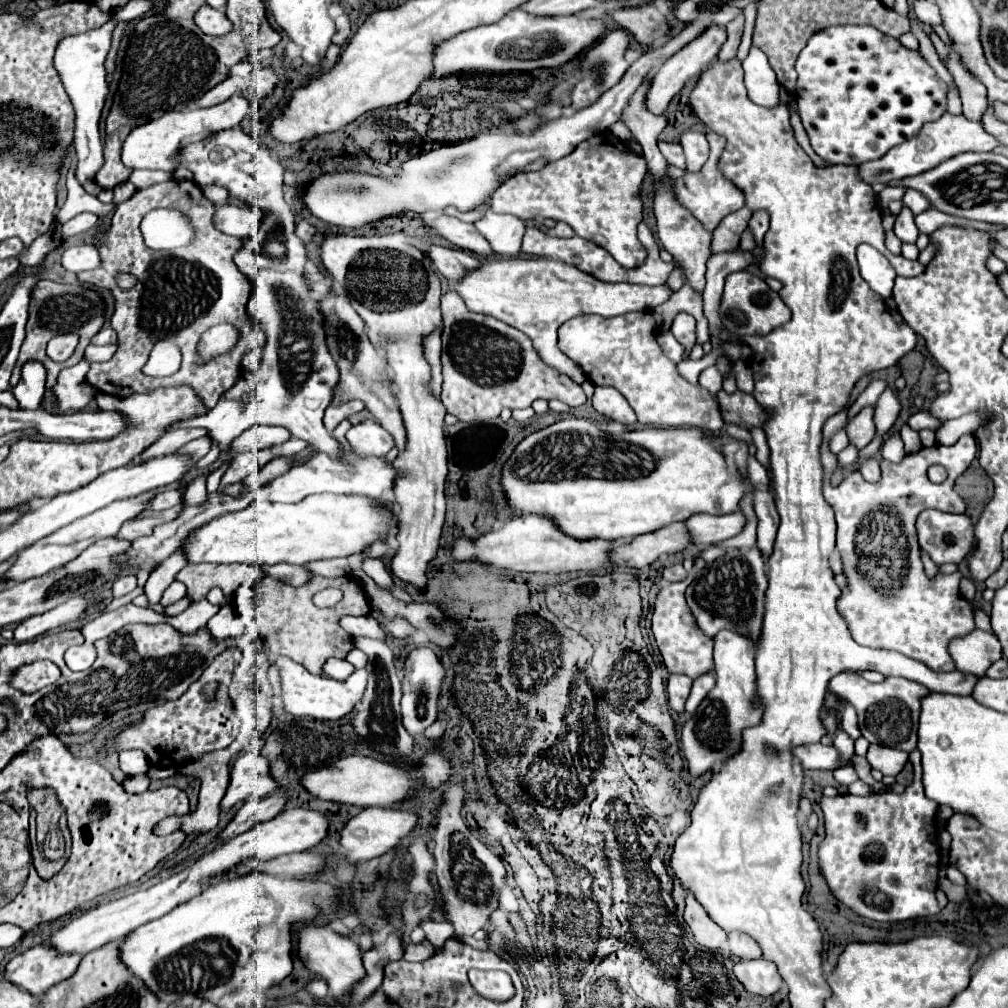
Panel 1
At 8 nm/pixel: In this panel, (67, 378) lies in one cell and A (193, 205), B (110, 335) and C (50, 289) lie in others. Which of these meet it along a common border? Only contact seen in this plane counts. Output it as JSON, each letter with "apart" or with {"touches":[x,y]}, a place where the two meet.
{"A":{"touches":[86,382]},"B":"apart","C":{"touches":[56,377]}}

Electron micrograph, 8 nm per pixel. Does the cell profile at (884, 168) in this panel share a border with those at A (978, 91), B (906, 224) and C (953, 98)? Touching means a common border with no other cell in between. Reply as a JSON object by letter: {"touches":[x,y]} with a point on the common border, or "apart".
{"A":{"touches":[969,119]},"B":"apart","C":{"touches":[953,113]}}

